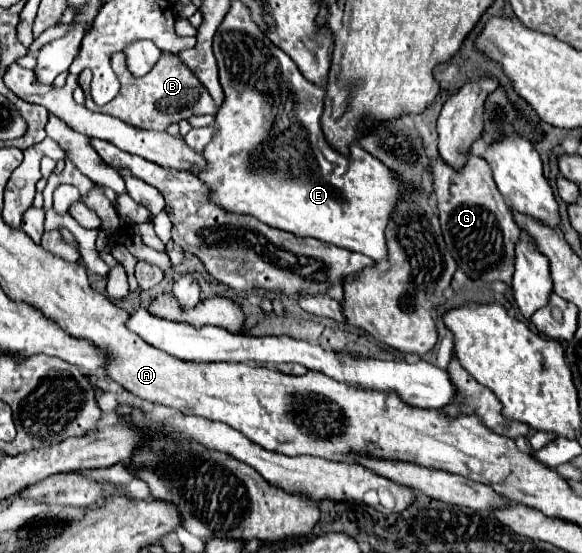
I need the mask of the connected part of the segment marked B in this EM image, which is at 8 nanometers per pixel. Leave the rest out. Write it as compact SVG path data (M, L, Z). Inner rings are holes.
M168 52L162 54L160 60L156 62L156 66L144 78L132 78L132 74L128 74L128 66L124 62L124 56L112 56L112 70L116 72L116 76L120 80L120 92L106 106L94 104L94 100L90 96L92 72L84 70L78 76L78 84L82 86L84 94L88 96L86 108L90 108L94 112L104 112L104 114L116 116L132 126L138 126L138 128L160 130L160 132L166 130L170 124L180 122L184 118L200 116L200 114L216 114L216 110L218 110L216 104L212 102L212 96L208 94L208 90L204 90L200 80L196 80L196 76L178 60L176 54L168 54ZM158 104L160 104L160 110L158 110Z

